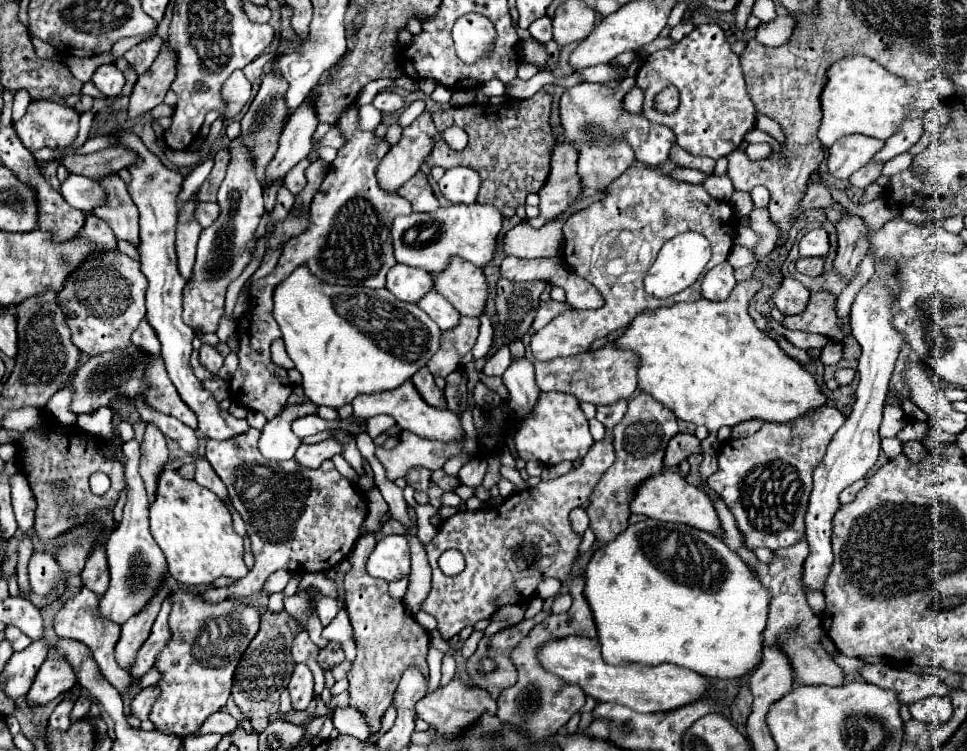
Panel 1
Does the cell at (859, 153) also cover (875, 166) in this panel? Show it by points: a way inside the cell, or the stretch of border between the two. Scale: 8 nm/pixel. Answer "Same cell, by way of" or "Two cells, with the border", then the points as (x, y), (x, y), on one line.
Two cells, with the border (849, 180), (853, 173), (856, 173), (861, 167), (874, 160)

